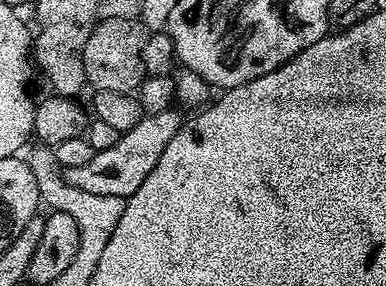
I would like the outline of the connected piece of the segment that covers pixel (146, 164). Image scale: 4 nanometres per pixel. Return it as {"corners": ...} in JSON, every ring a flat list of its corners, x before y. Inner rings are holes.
{"corners":[[171,108,142,117,140,124,124,131,118,142,112,144,112,148,96,150,88,164,64,170,66,182,76,188,84,188,84,192,100,192,100,196,131,198,136,188,144,184,148,172,156,168,156,160,164,156,164,148,170,146,171,140,177,138,179,130,182,129,184,118,176,111,177,109]]}

